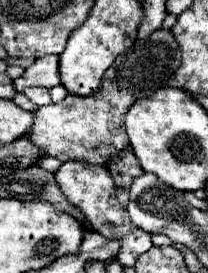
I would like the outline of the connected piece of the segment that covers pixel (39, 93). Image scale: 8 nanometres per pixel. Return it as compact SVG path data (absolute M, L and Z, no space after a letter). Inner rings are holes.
M28 88L28 90L24 90L24 94L26 94L26 98L28 98L30 102L34 102L36 106L52 104L52 98L50 98L50 94L48 94L46 88Z

